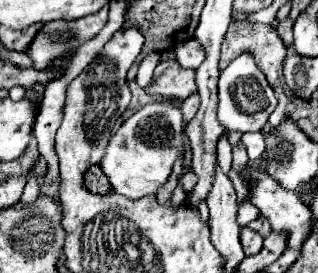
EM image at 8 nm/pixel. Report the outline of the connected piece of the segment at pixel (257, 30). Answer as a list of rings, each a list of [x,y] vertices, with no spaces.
[[[236,22],[236,26],[228,28],[228,34],[222,42],[222,58],[220,58],[220,70],[224,70],[232,58],[236,58],[238,54],[242,52],[250,52],[254,56],[254,60],[258,62],[258,68],[264,72],[268,84],[274,88],[276,92],[276,98],[278,98],[278,108],[276,108],[276,114],[278,118],[270,118],[272,124],[278,124],[280,122],[280,116],[284,116],[286,112],[298,112],[302,108],[302,104],[292,96],[292,90],[286,86],[284,82],[284,74],[282,74],[282,68],[284,68],[284,58],[288,56],[288,48],[284,48],[284,42],[278,38],[278,32],[274,26],[270,24],[248,24],[248,22]]]

